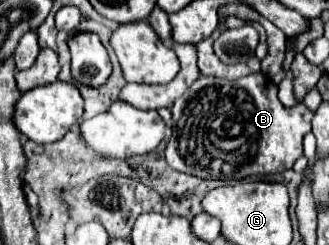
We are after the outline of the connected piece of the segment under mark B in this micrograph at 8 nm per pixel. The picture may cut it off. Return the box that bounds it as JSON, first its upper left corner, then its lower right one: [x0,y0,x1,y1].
[166,72,312,180]

